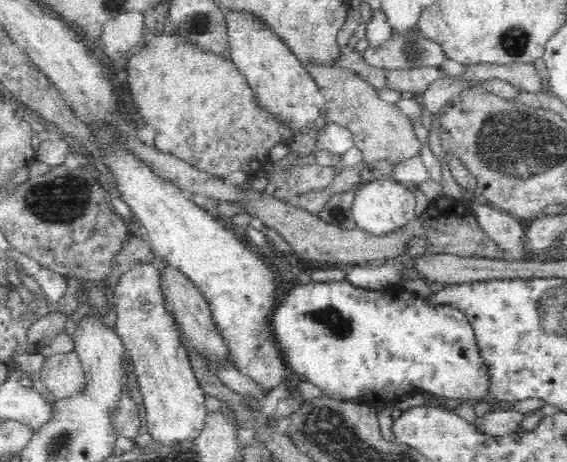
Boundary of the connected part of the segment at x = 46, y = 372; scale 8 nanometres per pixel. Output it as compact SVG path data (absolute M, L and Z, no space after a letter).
M75 350L44 358L40 378L49 389L52 399L62 401L76 394L86 393L86 371Z

